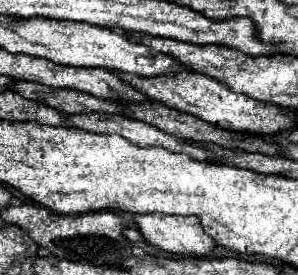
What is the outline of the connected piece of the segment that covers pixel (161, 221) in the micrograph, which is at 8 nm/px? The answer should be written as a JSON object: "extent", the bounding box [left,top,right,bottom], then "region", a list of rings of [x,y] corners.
{"extent":[134,215,214,257],"region":[[[134,215],[142,237],[162,251],[188,257],[204,257],[214,249],[214,241],[204,233],[198,217],[182,215]]]}

